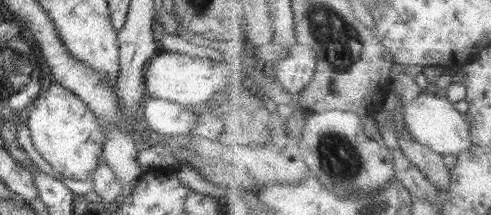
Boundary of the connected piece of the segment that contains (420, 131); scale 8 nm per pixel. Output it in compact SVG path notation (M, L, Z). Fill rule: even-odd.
M435 87L426 90L417 101L406 105L405 127L408 127L408 131L417 141L442 154L453 153L459 156L473 144L471 128L464 113L455 107L454 101Z

